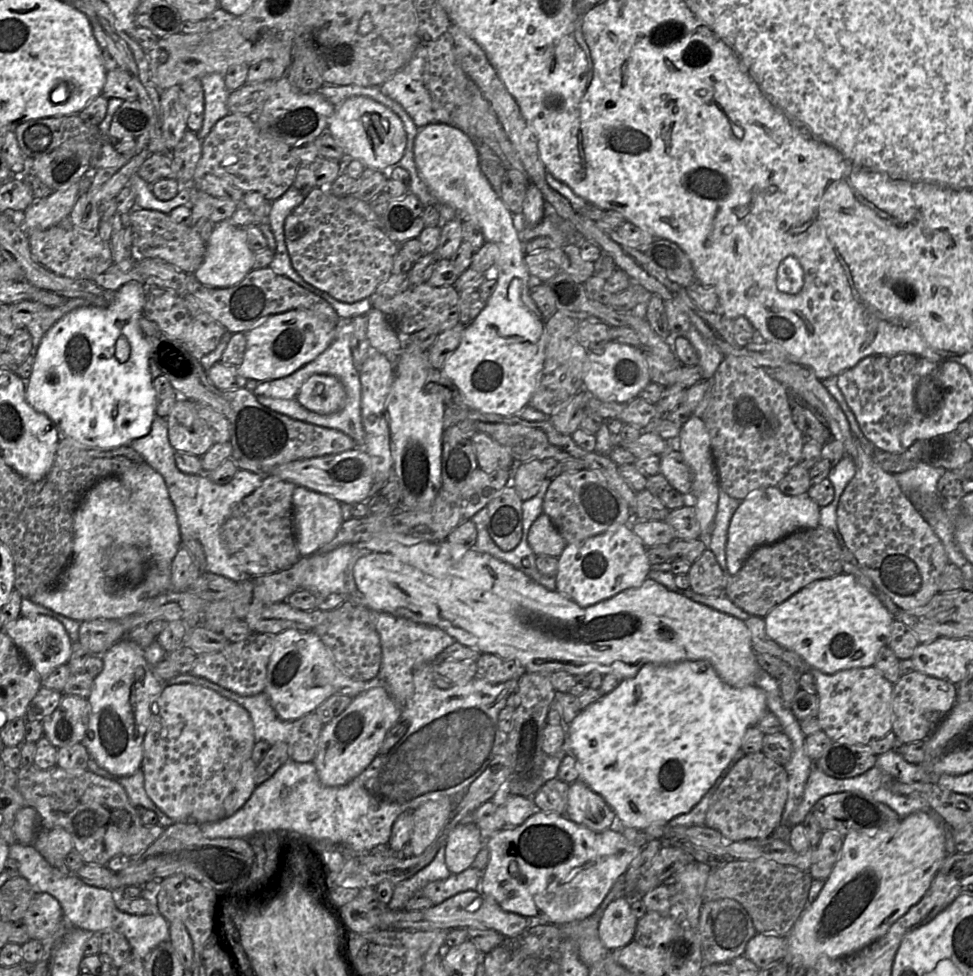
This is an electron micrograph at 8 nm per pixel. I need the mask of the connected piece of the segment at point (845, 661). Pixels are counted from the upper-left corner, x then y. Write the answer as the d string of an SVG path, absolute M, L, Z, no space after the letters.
M848 574L810 583L764 617L771 639L827 674L873 666L880 650L888 645L893 619L871 592Z

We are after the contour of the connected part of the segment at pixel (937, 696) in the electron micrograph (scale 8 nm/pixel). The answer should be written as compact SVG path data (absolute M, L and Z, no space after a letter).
M914 671L900 676L892 693L892 732L906 744L925 741L957 703L956 685Z

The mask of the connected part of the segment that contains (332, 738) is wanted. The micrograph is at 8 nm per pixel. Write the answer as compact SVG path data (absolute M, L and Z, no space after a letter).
M382 684L353 697L350 705L323 725L313 763L321 783L328 787L348 784L379 755L379 749L398 718L401 708Z

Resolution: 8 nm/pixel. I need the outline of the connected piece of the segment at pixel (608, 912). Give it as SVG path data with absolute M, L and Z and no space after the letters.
M626 897L609 903L599 922L599 936L604 946L617 950L629 944L634 937L637 921Z

